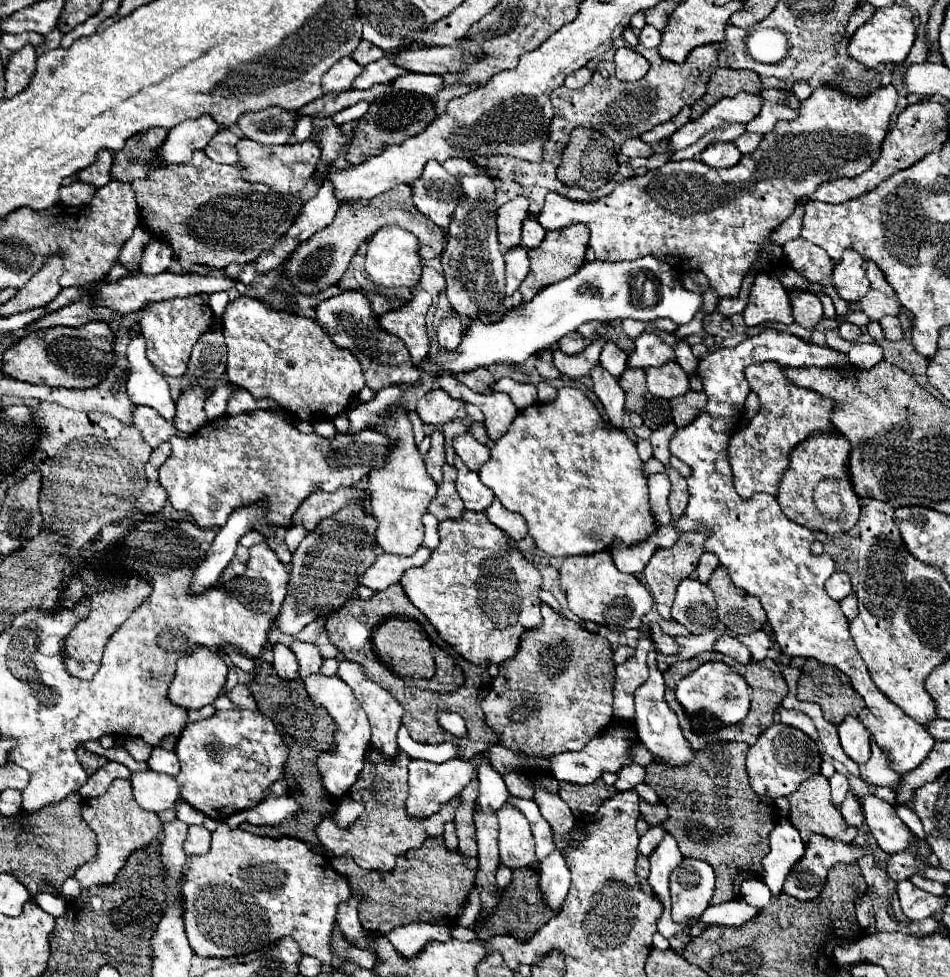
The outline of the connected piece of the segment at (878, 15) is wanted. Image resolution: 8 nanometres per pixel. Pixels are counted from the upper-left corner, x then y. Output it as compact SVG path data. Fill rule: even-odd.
M893 5L893 7L883 7L877 9L873 19L867 21L865 25L861 25L855 35L849 41L849 57L867 65L869 69L873 69L879 63L903 63L905 57L909 55L913 43L915 43L915 27L911 23L911 11L907 7L901 5Z

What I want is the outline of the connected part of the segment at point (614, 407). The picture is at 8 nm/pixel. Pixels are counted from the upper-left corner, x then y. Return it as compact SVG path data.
M597 363L591 371L591 379L593 379L593 391L595 395L601 399L609 423L615 427L623 427L623 405L625 405L625 393L621 391L617 379L613 375L609 375L609 371Z

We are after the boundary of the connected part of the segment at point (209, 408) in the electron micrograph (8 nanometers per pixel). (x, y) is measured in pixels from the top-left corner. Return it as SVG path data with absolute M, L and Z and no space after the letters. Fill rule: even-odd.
M219 383L211 395L207 397L205 401L205 413L209 417L209 421L225 415L225 405L227 405L227 399L229 399L229 383Z

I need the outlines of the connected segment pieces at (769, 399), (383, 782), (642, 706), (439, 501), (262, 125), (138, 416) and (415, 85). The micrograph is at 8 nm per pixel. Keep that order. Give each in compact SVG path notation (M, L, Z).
M773 361L751 365L745 369L745 377L751 385L751 391L759 395L761 409L751 419L747 429L741 429L731 435L729 443L729 463L735 477L735 489L741 497L751 497L753 493L777 493L777 483L781 479L781 471L785 471L789 451L805 441L815 429L831 431L833 425L829 421L829 399L797 387L785 379L781 367Z
M369 747L365 753L365 767L359 773L357 781L349 789L349 799L361 803L365 807L363 815L353 821L353 825L339 827L335 821L335 813L329 813L321 819L321 823L315 827L315 835L321 841L321 845L333 853L335 857L351 855L357 865L363 869L381 869L389 871L395 865L395 857L417 849L423 845L429 837L441 837L445 831L445 823L455 819L455 811L461 803L459 797L453 797L447 801L437 815L431 815L427 819L415 819L409 817L405 809L407 801L407 765L411 757L407 753L399 753L395 759L387 759L381 751Z
M649 651L647 665L649 665L649 677L635 691L635 731L641 737L641 741L647 745L647 749L659 761L665 761L669 765L687 763L693 757L693 749L681 733L681 727L677 723L677 715L673 713L673 709L665 701L665 683L663 683L663 675L655 663L655 651Z
M445 465L443 467L443 481L439 485L437 497L429 505L429 513L433 513L439 521L457 519L465 511L465 507L461 503L461 497L457 495L457 489L455 489L455 479L457 479L455 467Z
M267 107L255 113L243 113L237 121L245 137L263 145L283 145L295 131L295 113L281 107Z
M137 407L133 411L133 427L139 429L141 437L155 449L159 447L159 443L169 441L169 437L189 437L181 431L177 431L173 425L169 425L155 409L151 407Z
M409 73L401 75L395 79L395 91L407 89L413 93L423 93L423 95L437 95L445 87L445 81L441 75L425 75L425 73Z

